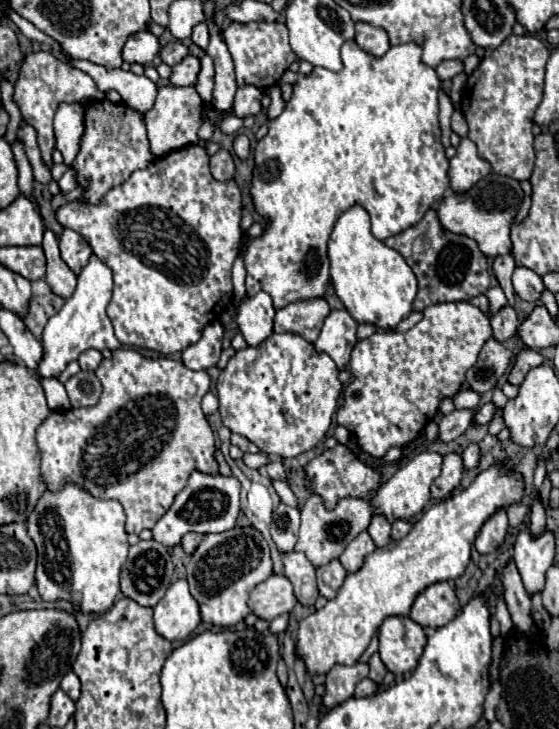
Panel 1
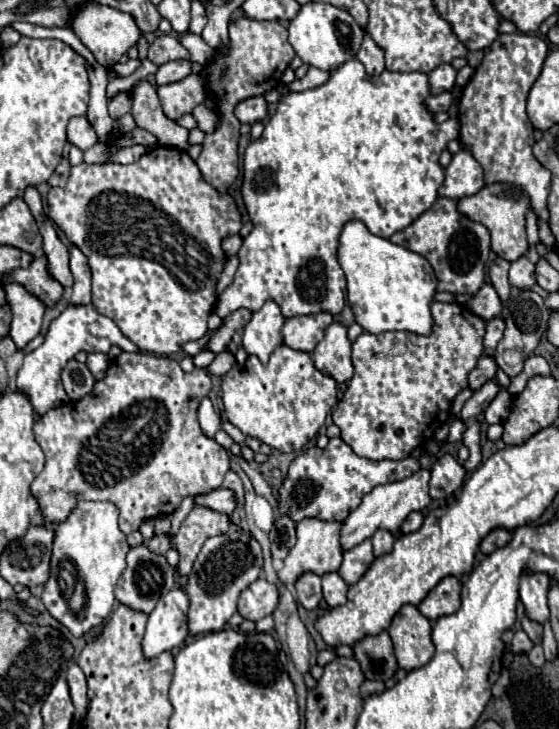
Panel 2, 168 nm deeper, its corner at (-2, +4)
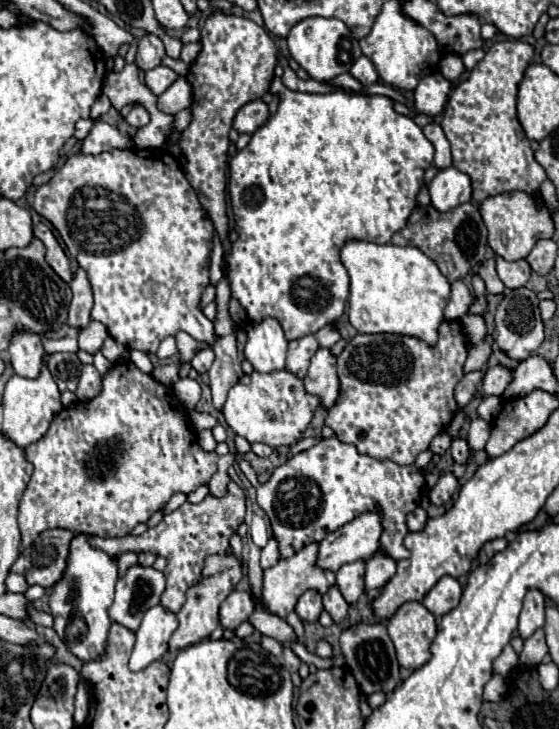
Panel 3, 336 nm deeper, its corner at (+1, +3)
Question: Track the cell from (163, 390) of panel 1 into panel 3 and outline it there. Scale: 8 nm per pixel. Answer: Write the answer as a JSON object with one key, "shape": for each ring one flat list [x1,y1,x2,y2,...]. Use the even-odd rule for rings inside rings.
{"shape":[[122,361,116,363,102,379,102,391,98,397,90,399,90,401,80,401,74,407,64,407,54,421,50,423,48,433,34,441,34,445,28,445,26,449,26,457,28,461,34,465,34,473,32,479,24,491,24,497,20,501,20,513,18,513,18,523,20,523,20,531,22,531,22,543,30,545,42,531,46,529,68,529,72,533,94,533,98,537,124,537,128,535,138,523,146,523,158,509,166,507,168,499,174,493,192,493,196,491,200,485,206,485,210,481,210,477,216,473,216,463,218,463,218,455,212,451,204,451,198,441,196,441,196,433,192,431,190,423,188,423,188,409,176,399,176,395,172,393,170,387,162,385,160,381,156,381,152,375,142,373,132,361]]}

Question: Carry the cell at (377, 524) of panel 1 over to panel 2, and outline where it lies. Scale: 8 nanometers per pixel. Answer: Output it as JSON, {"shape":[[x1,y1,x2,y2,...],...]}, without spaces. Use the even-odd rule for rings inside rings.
{"shape":[[381,530,381,532,375,532,375,534,373,534,371,542,373,542,373,554,379,558,379,556,383,556,383,554,389,554,389,552,393,550,395,536,393,536,391,532,385,532,385,530]]}

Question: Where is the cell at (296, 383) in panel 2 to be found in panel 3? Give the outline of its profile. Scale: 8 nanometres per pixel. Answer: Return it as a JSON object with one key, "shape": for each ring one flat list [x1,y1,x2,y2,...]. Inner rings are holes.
{"shape":[[278,369,268,375,258,371,242,375,230,389,222,413,226,417,228,427,236,435,244,437,248,443,266,443,276,449,282,445,290,447,298,439,302,439,318,407,318,397,306,393,304,381,298,375,290,373,288,369]]}

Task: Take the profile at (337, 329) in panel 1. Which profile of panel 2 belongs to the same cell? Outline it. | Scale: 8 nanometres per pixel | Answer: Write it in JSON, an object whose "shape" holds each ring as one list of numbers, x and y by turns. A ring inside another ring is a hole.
{"shape":[[333,322,325,338,317,344,311,354,313,364,319,372,331,376,337,384,345,384,353,376,351,366,351,342,347,340,347,328,339,322]]}

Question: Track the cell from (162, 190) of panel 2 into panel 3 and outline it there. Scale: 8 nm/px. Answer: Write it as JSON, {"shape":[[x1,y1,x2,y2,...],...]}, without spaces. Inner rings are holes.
{"shape":[[110,149,98,155,72,155,66,159,66,163,58,169,58,173,50,179,50,183,40,185,34,195,34,211,46,217,64,239,70,255,78,261,82,269,86,269,92,291,94,291,94,307,92,307,92,319,106,325,108,333,122,343,126,349,138,349,144,353,156,353,158,345,164,337,176,335,178,331,186,331,196,341,214,343,214,327,212,321,204,317,200,309,200,295,208,287,208,267,210,267,210,253,214,245,214,227,208,217,208,211,200,205,196,191,188,183,180,163,166,151,166,149]]}

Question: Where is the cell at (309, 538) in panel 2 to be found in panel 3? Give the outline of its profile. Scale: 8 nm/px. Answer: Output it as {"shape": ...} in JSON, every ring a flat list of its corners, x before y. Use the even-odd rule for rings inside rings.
{"shape":[[312,541,310,545,304,545,302,549,298,549,298,553,294,553,292,557,280,559,274,567,264,571,262,601,266,603,270,613,274,613,278,617,286,617,288,613,294,611,294,605,296,605,298,597,302,595,302,591,316,589,318,593,326,593,328,587,334,585,334,573,328,569,318,569,316,559,318,559,318,543]]}

